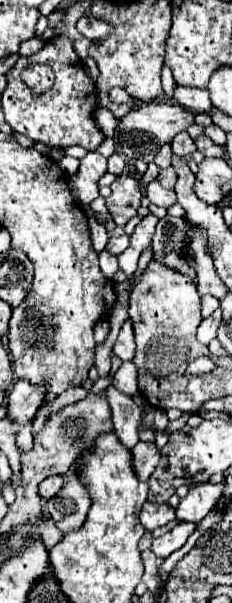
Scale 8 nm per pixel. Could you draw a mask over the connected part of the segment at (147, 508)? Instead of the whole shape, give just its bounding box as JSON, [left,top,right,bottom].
[139,502,175,532]

